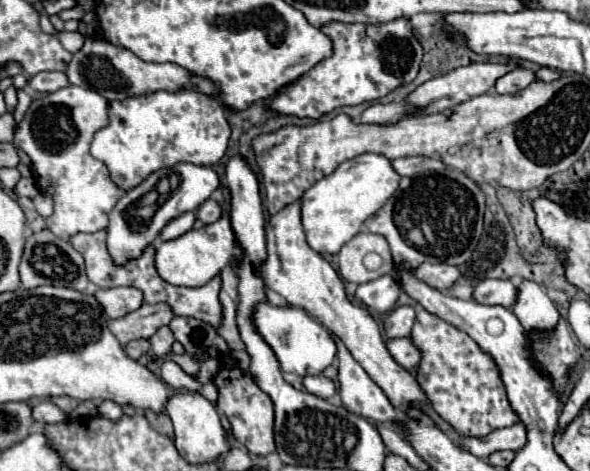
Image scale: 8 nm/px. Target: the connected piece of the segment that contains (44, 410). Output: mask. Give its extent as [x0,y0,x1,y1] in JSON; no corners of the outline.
[32,399,68,423]

